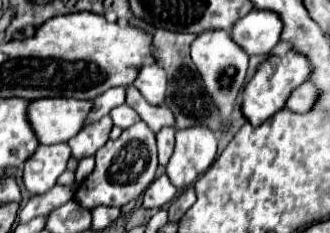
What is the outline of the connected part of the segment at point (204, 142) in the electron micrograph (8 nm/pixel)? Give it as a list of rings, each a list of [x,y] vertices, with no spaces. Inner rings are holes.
[[[195,125],[193,129],[177,129],[175,149],[167,163],[167,177],[183,191],[195,183],[217,157],[217,137],[211,129]]]

